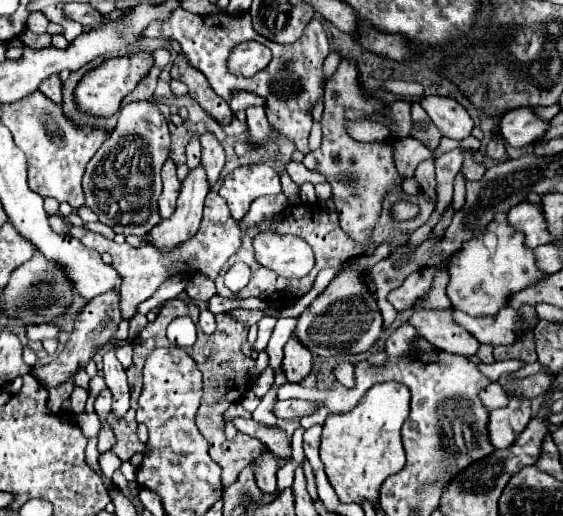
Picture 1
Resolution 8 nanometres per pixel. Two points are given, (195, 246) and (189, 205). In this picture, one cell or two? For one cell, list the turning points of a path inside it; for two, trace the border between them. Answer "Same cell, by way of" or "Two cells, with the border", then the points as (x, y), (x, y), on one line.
Two cells, with the border (149, 242), (160, 249), (172, 250), (175, 246), (193, 237), (198, 232), (203, 217), (205, 200), (209, 192), (211, 192)

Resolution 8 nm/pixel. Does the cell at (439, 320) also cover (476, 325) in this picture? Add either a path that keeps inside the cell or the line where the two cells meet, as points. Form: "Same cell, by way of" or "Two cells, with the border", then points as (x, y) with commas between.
Two cells, with the border (449, 310), (454, 321), (466, 329), (466, 331), (469, 331), (481, 344)

